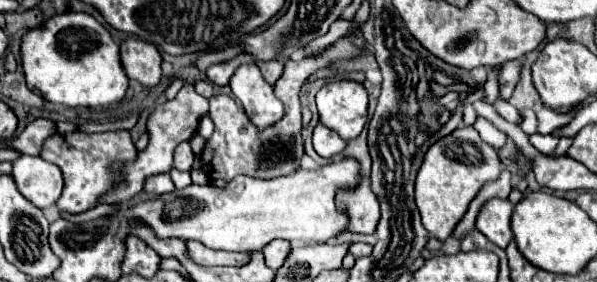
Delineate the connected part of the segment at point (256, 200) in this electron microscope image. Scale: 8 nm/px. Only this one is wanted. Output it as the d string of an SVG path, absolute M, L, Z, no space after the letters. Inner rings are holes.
M337 159L315 171L299 169L287 177L277 179L251 179L245 175L235 177L223 189L213 185L189 185L173 193L165 193L153 201L141 201L135 205L133 221L143 223L153 229L159 239L195 239L211 249L225 251L261 251L273 239L285 241L305 241L305 243L327 243L331 237L341 233L347 227L347 215L339 213L335 207L337 187L353 187L359 181L359 163L355 159Z

